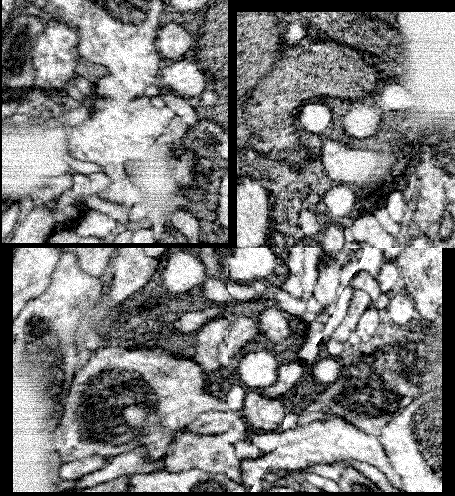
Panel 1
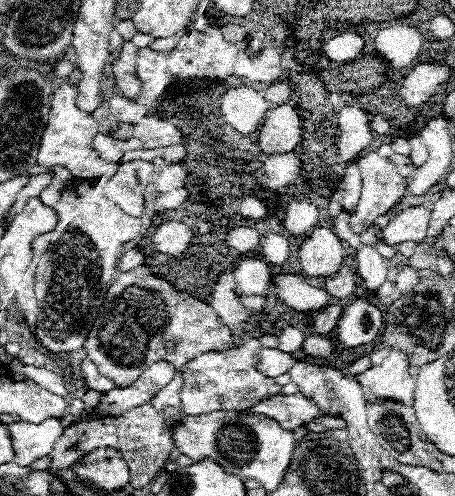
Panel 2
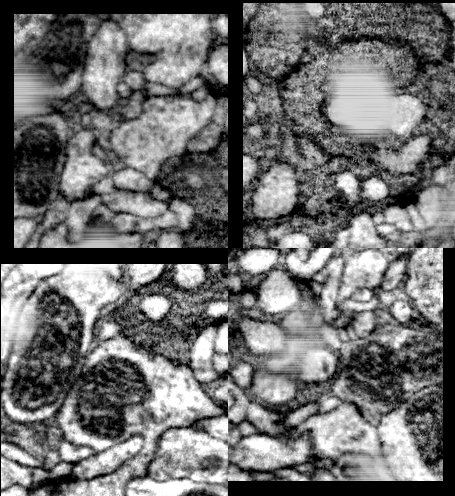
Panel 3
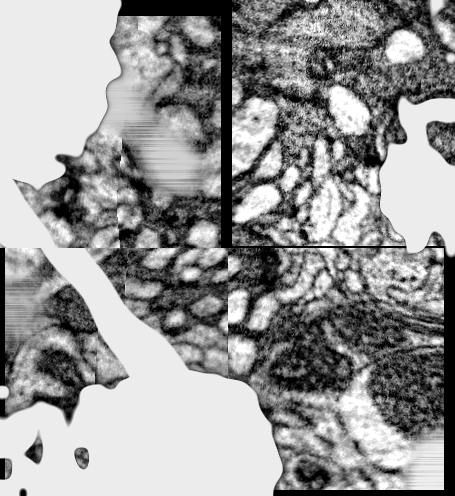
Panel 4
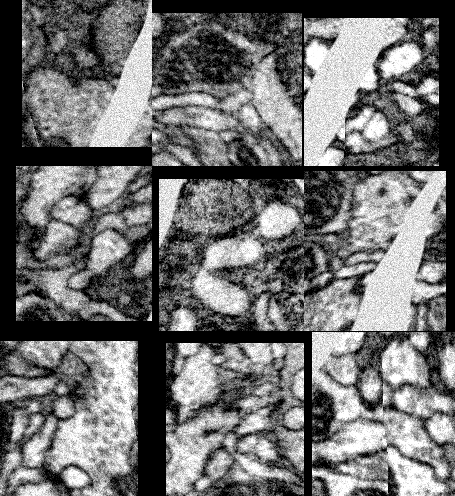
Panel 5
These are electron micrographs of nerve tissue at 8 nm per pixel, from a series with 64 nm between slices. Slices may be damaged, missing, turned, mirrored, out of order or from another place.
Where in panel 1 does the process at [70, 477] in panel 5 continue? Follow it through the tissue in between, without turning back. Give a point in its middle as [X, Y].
[80, 167]

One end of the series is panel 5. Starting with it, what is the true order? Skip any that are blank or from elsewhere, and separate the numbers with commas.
5, 4, 1, 3, 2

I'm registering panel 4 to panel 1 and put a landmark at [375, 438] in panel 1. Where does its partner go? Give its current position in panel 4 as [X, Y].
[327, 407]

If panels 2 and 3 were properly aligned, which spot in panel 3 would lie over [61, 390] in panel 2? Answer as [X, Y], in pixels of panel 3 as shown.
[28, 459]

